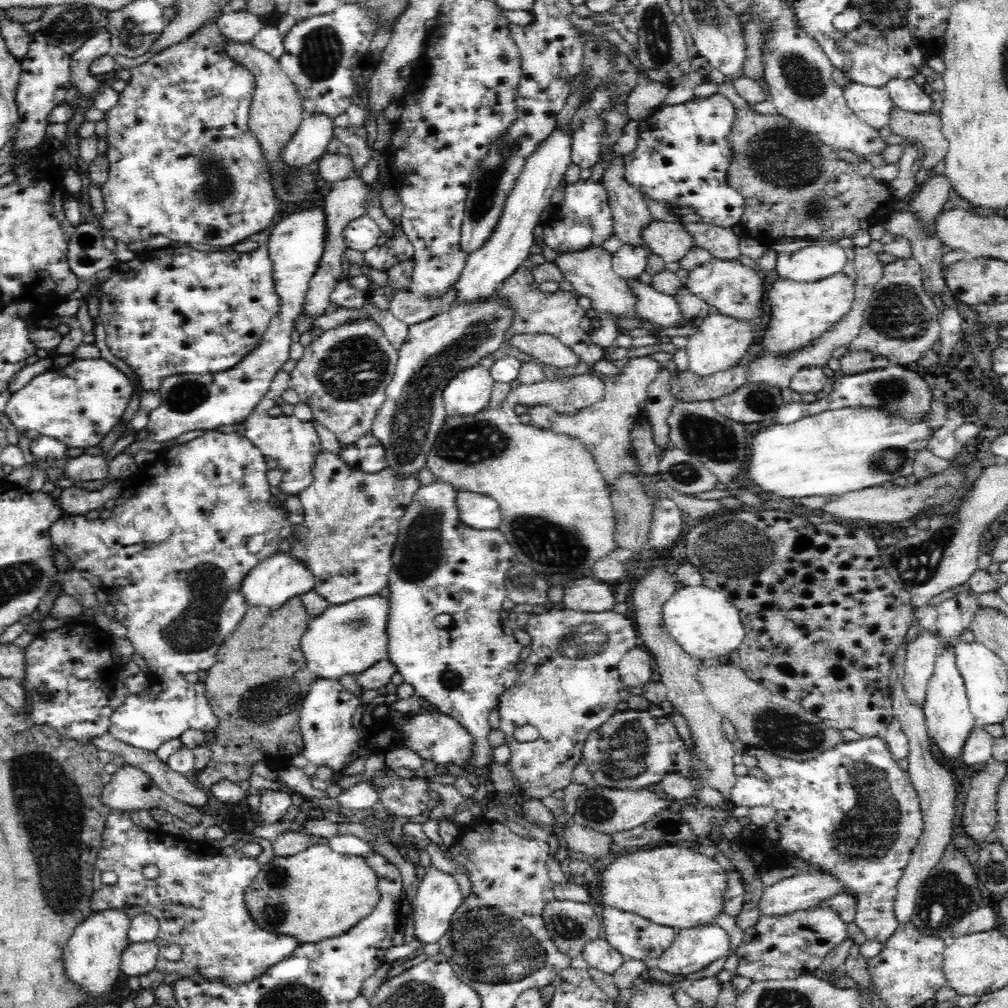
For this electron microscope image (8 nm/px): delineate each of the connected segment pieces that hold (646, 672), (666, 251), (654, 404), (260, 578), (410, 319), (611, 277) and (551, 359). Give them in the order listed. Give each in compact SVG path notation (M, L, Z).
M634 646L624 654L617 669L626 686L645 686L652 680L653 656L643 646Z
M653 220L648 226L642 228L642 239L647 243L650 252L661 256L665 262L679 262L682 260L690 248L694 248L693 237L686 231L682 223Z
M662 363L662 370L658 372L656 380L648 389L648 400L646 400L646 406L643 409L648 412L648 421L653 429L655 444L662 450L670 447L670 428L667 418L670 414L670 408L677 401L676 397L668 391L670 378L671 375L666 369L666 364Z
M276 551L264 561L250 572L242 584L239 594L242 594L247 608L257 608L257 610L268 612L281 607L293 596L306 594L314 588L314 577L303 564L299 563L298 559L291 558L290 551Z
M454 286L449 288L448 294L444 298L434 298L434 302L425 302L411 294L410 287L404 287L394 292L394 296L389 300L389 311L398 319L406 323L409 327L424 320L432 318L438 312L447 311L454 306L455 290Z
M602 246L558 251L552 263L558 265L564 275L564 280L573 284L574 293L590 298L592 315L612 314L614 320L623 316L644 322L636 311L636 295L634 295L632 287L626 283L625 279L616 274L612 264L612 253Z
M516 334L510 338L508 344L534 356L544 365L566 368L580 362L572 349L551 334Z

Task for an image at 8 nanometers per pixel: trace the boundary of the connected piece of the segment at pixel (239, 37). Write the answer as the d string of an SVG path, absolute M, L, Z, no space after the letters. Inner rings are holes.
M228 11L217 20L220 35L228 40L251 42L264 26L258 16L247 11Z

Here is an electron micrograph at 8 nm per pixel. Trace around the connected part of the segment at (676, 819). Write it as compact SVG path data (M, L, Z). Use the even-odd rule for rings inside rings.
M670 808L661 810L642 826L624 830L624 832L612 832L610 837L612 837L612 842L625 848L646 846L646 844L651 846L657 844L688 845L691 841L699 840L694 836L690 823L686 823L680 818L678 811L672 811Z

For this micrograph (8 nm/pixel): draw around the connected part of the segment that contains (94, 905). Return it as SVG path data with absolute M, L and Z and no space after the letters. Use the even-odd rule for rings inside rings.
M112 811L106 818L98 858L94 864L91 911L96 914L106 911L126 912L126 908L140 906L144 912L154 916L159 921L158 937L154 941L156 947L160 951L170 944L176 944L182 948L180 962L169 962L162 954L158 956L156 970L161 973L178 972L182 976L204 979L208 983L214 983L218 979L220 983L230 988L252 983L265 975L271 966L290 957L299 946L290 936L274 934L259 928L248 914L246 903L243 902L243 893L254 882L262 865L275 857L273 845L269 840L258 837L254 840L262 846L262 854L258 858L244 856L242 840L238 840L234 846L220 849L214 848L214 845L206 841L192 840L192 850L190 850L185 833L173 835L160 828L140 830L130 818L129 811ZM152 864L159 870L159 876L156 879L148 879L142 874L142 869ZM108 870L117 874L118 879L115 884L106 885L100 880L102 873Z

